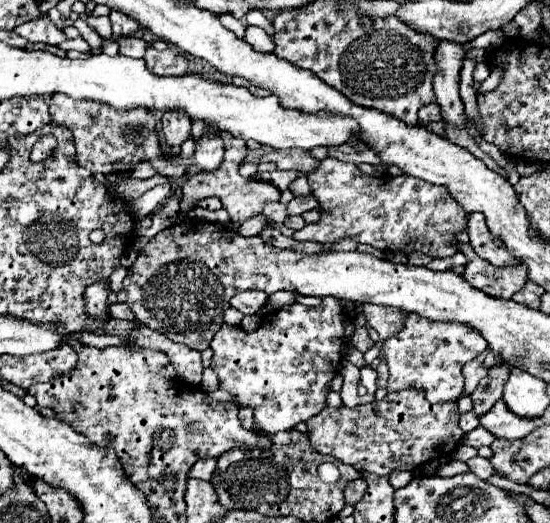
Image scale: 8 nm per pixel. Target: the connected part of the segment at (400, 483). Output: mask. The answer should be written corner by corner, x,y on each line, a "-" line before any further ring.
393,470
393,472
389,474
389,482
391,482
393,488
403,488
403,486
407,486
407,484
411,482
411,478
413,478
413,472
403,472
403,470

